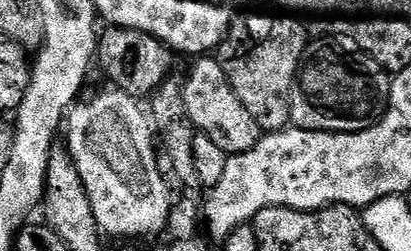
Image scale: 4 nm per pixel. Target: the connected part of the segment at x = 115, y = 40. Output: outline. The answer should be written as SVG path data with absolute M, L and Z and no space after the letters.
M113 26L104 30L98 37L96 61L117 90L137 99L146 99L169 80L175 58L171 48L165 47L159 39L141 31Z

